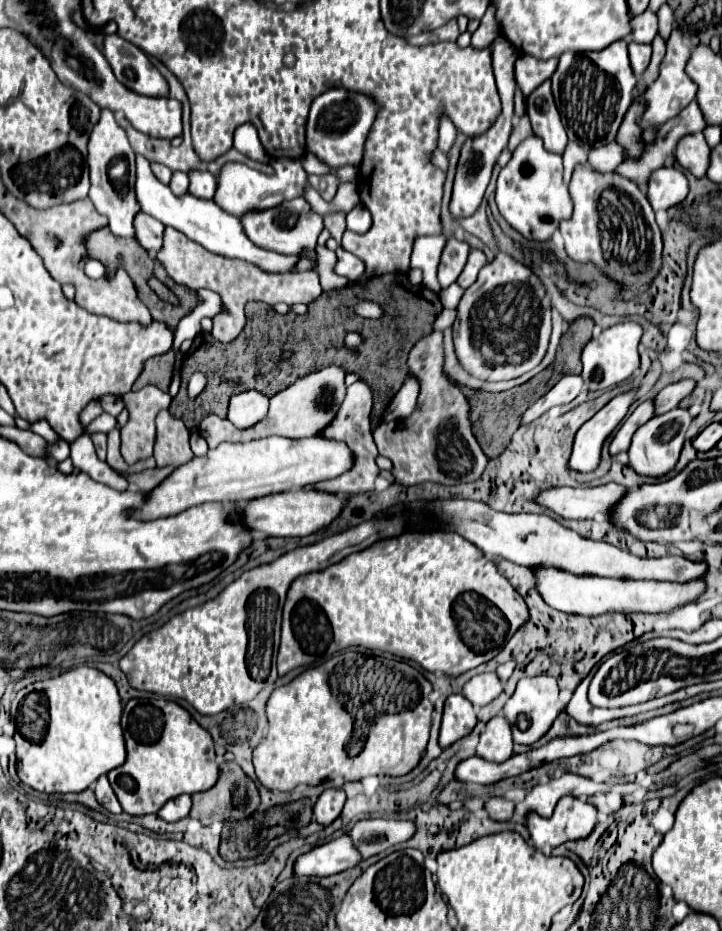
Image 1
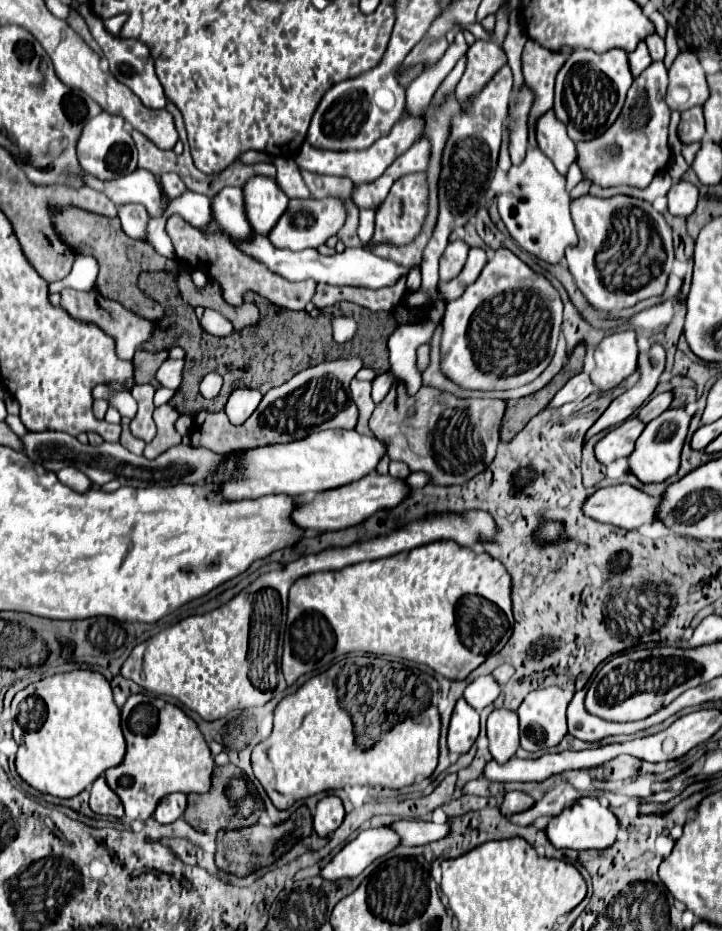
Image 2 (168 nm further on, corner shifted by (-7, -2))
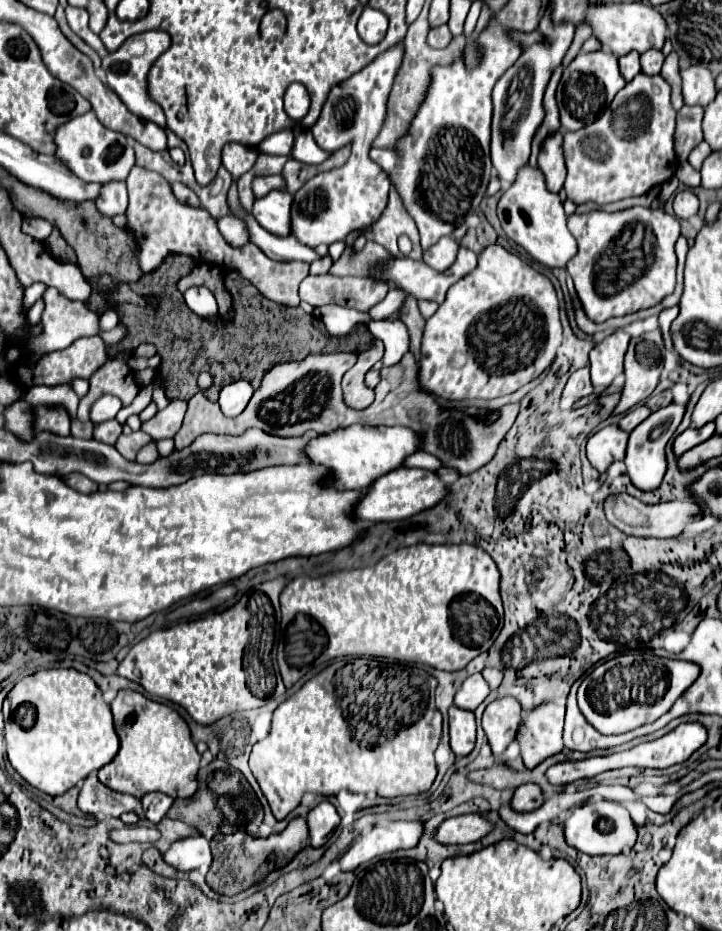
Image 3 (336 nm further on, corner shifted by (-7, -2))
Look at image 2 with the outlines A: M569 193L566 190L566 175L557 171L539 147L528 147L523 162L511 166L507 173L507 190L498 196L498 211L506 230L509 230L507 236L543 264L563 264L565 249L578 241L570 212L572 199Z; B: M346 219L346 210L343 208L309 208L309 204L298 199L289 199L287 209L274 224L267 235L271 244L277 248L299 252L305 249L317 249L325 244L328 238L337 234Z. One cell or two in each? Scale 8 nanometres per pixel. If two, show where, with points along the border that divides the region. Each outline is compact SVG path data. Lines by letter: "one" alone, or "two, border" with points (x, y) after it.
A: one
B: one

